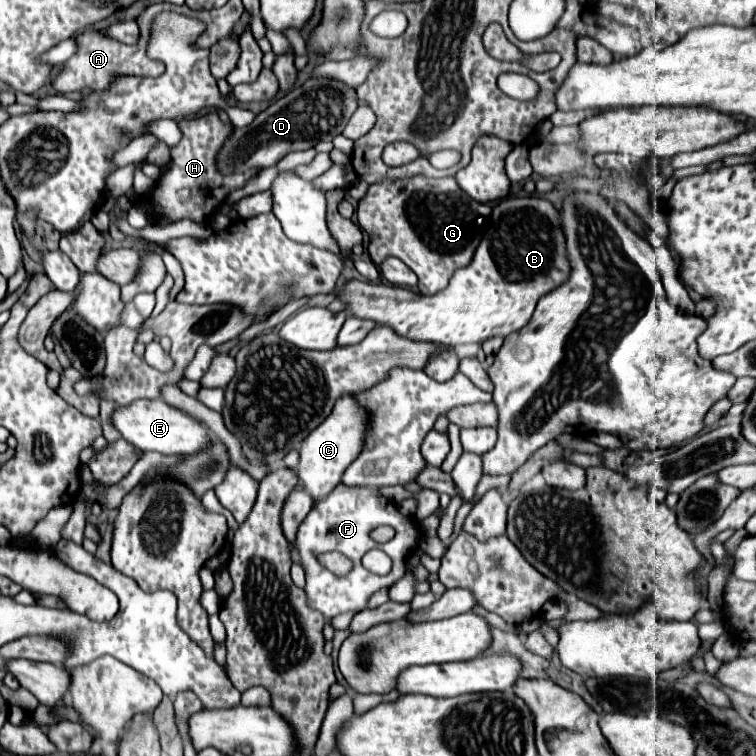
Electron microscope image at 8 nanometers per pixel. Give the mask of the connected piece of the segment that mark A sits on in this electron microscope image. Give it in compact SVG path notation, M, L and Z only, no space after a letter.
M167 2L161 4L153 4L149 6L143 16L139 18L139 28L141 28L141 38L137 44L129 46L123 42L114 42L114 39L105 37L99 30L85 30L83 34L79 34L75 38L77 42L77 52L61 66L59 74L51 80L51 88L55 92L61 94L69 94L69 92L81 92L81 90L107 90L107 86L111 86L111 78L113 76L161 76L165 72L163 62L159 60L151 60L147 56L147 42L149 42L149 34L151 34L151 20L161 14L161 12L171 12L173 6Z

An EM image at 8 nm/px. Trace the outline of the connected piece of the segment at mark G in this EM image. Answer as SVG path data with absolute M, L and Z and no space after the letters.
M403 178L395 182L375 182L357 202L359 228L367 232L367 248L375 264L387 256L401 258L419 278L421 294L435 294L443 290L457 268L471 262L479 246L485 220L491 208L469 198L451 178Z

